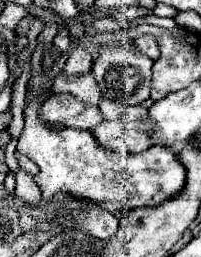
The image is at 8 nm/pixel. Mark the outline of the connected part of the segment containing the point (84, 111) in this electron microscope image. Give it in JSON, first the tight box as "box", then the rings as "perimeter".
{"box":[39,94,103,130],"perimeter":[[[53,94],[39,108],[39,120],[43,124],[61,124],[79,130],[91,130],[103,120],[103,116],[97,106],[83,104],[71,94]]]}

